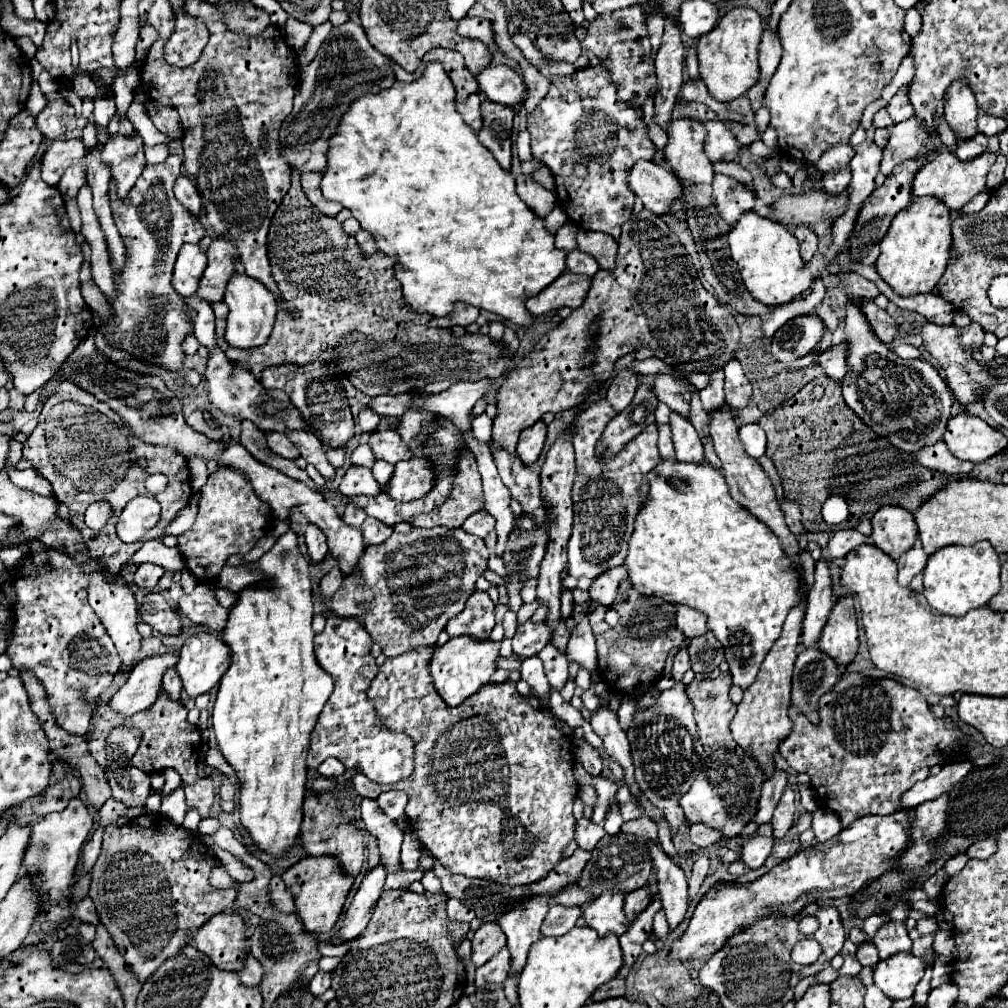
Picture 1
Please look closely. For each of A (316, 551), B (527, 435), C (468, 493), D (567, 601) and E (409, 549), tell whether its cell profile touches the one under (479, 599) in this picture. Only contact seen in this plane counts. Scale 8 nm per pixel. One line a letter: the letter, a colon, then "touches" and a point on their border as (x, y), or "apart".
A: apart
B: apart
C: apart
D: apart
E: touches (461, 610)

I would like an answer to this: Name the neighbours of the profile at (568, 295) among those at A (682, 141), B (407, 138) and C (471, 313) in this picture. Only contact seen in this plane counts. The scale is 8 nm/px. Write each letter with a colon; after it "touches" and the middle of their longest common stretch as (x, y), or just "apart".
A: apart
B: touches (538, 294)
C: apart

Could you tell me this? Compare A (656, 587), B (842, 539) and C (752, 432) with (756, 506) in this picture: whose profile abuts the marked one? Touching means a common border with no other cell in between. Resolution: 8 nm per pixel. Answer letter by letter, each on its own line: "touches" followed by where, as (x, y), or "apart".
A: touches (757, 518)
B: apart
C: touches (744, 446)

